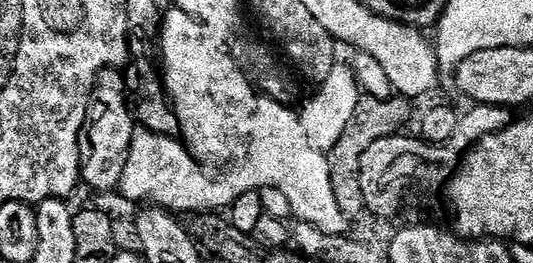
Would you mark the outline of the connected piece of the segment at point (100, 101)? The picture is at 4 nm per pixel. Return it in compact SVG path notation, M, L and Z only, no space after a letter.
M112 70L98 75L89 98L88 116L80 136L80 168L84 185L93 192L116 191L129 159L130 145L137 131L135 116L127 91L127 80Z

